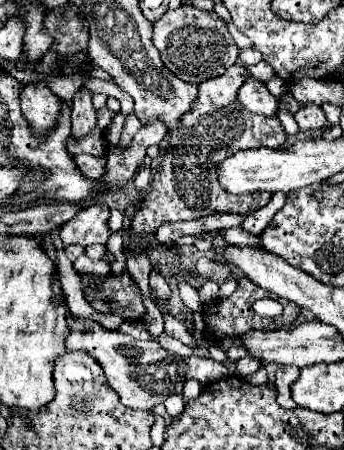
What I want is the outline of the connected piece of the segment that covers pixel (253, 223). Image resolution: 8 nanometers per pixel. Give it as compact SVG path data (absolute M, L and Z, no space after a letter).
M280 191L274 193L266 206L262 206L262 208L258 208L258 212L246 216L246 220L242 222L242 226L244 226L248 232L256 232L256 234L260 234L262 228L266 228L266 224L268 224L268 222L274 218L274 214L276 214L276 200L279 200L283 206L286 198L287 194L284 192Z

